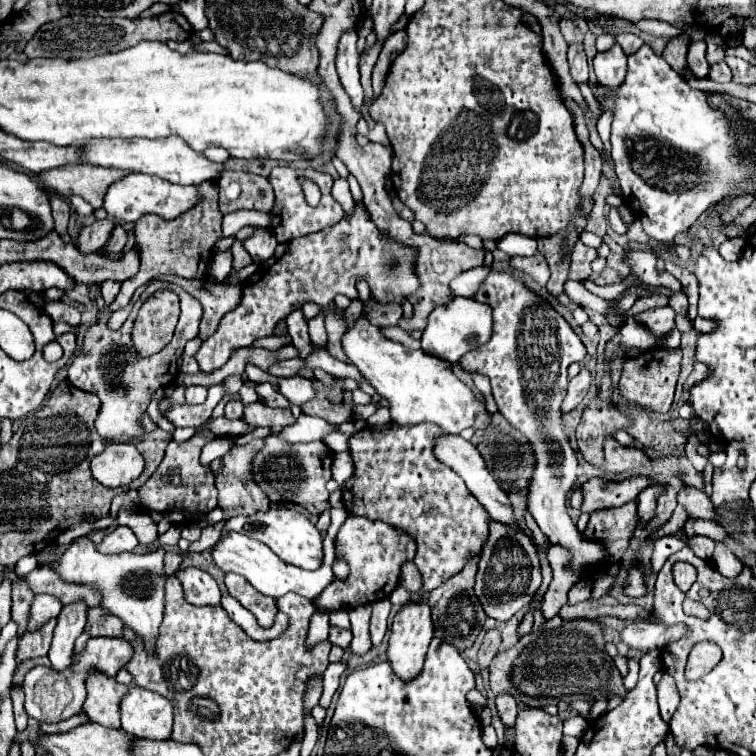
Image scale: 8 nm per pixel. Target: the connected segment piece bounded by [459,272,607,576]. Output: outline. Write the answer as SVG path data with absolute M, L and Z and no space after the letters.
M491 272L475 298L493 308L493 336L459 362L465 370L485 374L491 380L499 412L515 430L521 430L521 434L529 438L537 462L527 486L527 508L549 542L563 546L571 554L569 568L579 576L587 576L607 564L607 550L603 542L583 538L569 516L567 498L575 490L579 454L563 432L561 414L561 398L565 398L569 382L567 366L585 358L585 346L573 328L545 300L505 272Z

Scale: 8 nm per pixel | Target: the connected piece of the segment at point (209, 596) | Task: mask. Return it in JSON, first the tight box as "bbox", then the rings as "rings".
{"bbox":[175,568,221,606],"rings":[[[183,568],[175,572],[177,580],[183,586],[185,600],[195,606],[219,606],[221,590],[217,582],[199,568]]]}

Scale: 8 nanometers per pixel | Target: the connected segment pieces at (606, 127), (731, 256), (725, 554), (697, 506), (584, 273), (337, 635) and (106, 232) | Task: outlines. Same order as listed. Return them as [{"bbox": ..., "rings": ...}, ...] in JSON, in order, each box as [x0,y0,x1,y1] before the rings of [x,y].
[{"bbox":[597,110,613,156],"rings":[[[605,110],[605,112],[603,112],[603,116],[601,116],[601,120],[597,122],[597,132],[599,132],[599,136],[601,136],[601,140],[603,140],[603,146],[605,146],[605,156],[611,156],[611,154],[609,154],[609,134],[611,134],[611,120],[613,120],[611,112],[609,112],[609,110]]]},{"bbox":[719,238,745,260],"rings":[[[729,238],[719,246],[719,254],[725,260],[737,260],[743,252],[743,246],[745,246],[745,238]]]},{"bbox":[713,540,741,576],"rings":[[[721,540],[715,542],[713,562],[717,562],[719,572],[723,572],[723,576],[737,576],[737,572],[741,572],[741,560]]]},{"bbox":[677,488,719,524],"rings":[[[685,488],[683,492],[677,494],[677,502],[687,510],[691,518],[703,518],[703,520],[711,520],[719,524],[717,510],[705,492],[695,488]]]},{"bbox":[569,240,597,282],"rings":[[[581,240],[575,242],[569,264],[569,280],[582,282],[591,276],[591,262],[597,258],[597,250],[585,246]]]},{"bbox":[329,626,353,648],"rings":[[[331,626],[329,630],[329,642],[335,644],[335,646],[341,646],[341,648],[347,648],[353,640],[353,632],[351,630],[339,630],[337,626]]]},{"bbox":[79,218,115,254],"rings":[[[111,218],[95,220],[91,226],[85,226],[79,234],[79,250],[85,254],[97,252],[109,242],[113,228],[115,228],[115,222]]]}]

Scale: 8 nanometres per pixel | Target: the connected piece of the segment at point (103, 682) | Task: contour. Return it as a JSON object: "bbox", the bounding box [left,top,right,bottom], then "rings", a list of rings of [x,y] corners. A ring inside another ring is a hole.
{"bbox":[85,670,127,728],"rings":[[[89,670],[89,678],[85,680],[87,700],[85,700],[85,714],[107,728],[121,728],[119,722],[119,700],[127,692],[127,686],[119,684],[115,678],[101,674],[97,670]]]}

